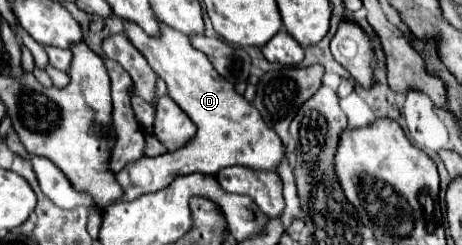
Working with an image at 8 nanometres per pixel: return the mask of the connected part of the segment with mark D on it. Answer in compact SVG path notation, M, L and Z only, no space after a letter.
M126 23L126 35L132 45L148 59L150 67L162 77L168 85L168 95L180 105L180 109L198 125L198 133L178 151L170 151L158 157L142 157L134 163L128 163L118 175L118 183L124 189L122 201L134 201L140 195L160 191L168 187L168 183L178 175L190 173L206 173L216 175L224 167L242 165L250 169L276 171L280 161L286 157L286 149L282 139L270 129L260 111L252 107L252 103L244 101L234 89L232 83L222 79L206 55L194 47L190 47L190 39L172 27L162 23L160 39L148 37L136 23Z

